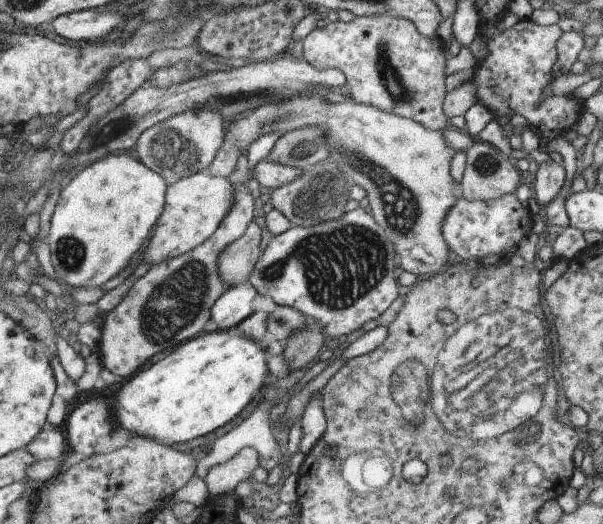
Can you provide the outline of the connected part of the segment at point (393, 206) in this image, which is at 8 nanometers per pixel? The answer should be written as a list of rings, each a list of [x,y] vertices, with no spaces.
[[[322,88],[304,92],[229,120],[224,142],[206,169],[208,174],[228,179],[238,156],[262,134],[284,135],[298,128],[320,126],[326,132],[329,158],[340,175],[364,189],[372,219],[388,238],[400,270],[421,279],[445,268],[450,248],[442,238],[442,220],[458,199],[453,194],[457,182],[450,175],[450,161],[456,152],[443,140],[444,129],[426,130],[412,120],[356,104],[348,96],[342,102],[326,102],[324,93]]]

